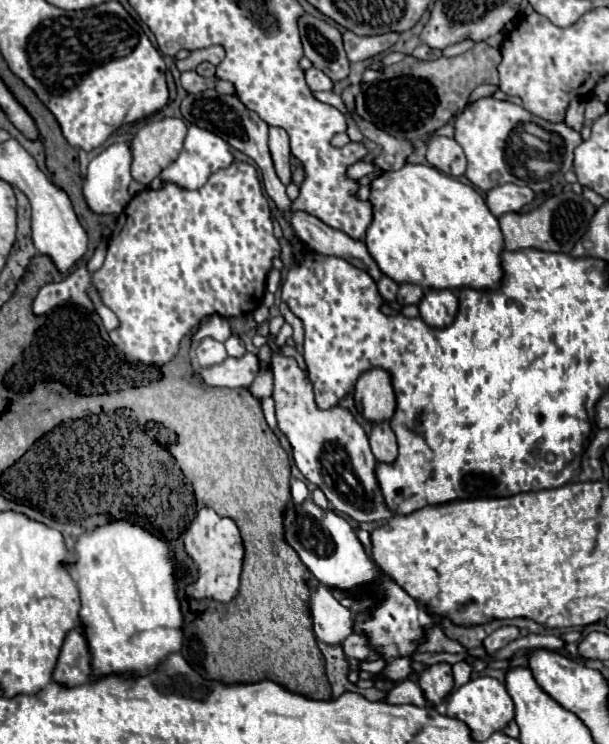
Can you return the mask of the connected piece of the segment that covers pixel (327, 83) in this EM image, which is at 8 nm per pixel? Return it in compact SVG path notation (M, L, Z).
M310 67L308 71L306 71L306 83L308 83L308 87L312 89L312 91L330 91L332 87L334 87L334 83L330 81L330 77L328 75L324 75L320 69L316 69L316 67Z

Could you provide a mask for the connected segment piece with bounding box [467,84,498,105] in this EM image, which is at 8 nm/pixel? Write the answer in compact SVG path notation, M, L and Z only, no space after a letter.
M481 85L477 87L470 95L467 105L472 104L473 102L492 95L498 89L497 86L494 85Z

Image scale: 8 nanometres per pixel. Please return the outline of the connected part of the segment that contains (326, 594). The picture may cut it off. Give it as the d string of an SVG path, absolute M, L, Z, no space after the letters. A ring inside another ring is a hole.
M320 587L310 601L314 619L314 635L326 645L342 645L342 641L354 631L352 613L342 607L326 587Z

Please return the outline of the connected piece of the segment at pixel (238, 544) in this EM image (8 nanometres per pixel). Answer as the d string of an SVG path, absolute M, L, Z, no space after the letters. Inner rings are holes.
M202 507L186 531L184 547L186 553L196 561L200 569L200 577L188 587L188 595L196 599L214 599L222 603L232 601L240 589L240 573L242 573L242 559L244 559L242 537L234 521L218 515L210 507Z

